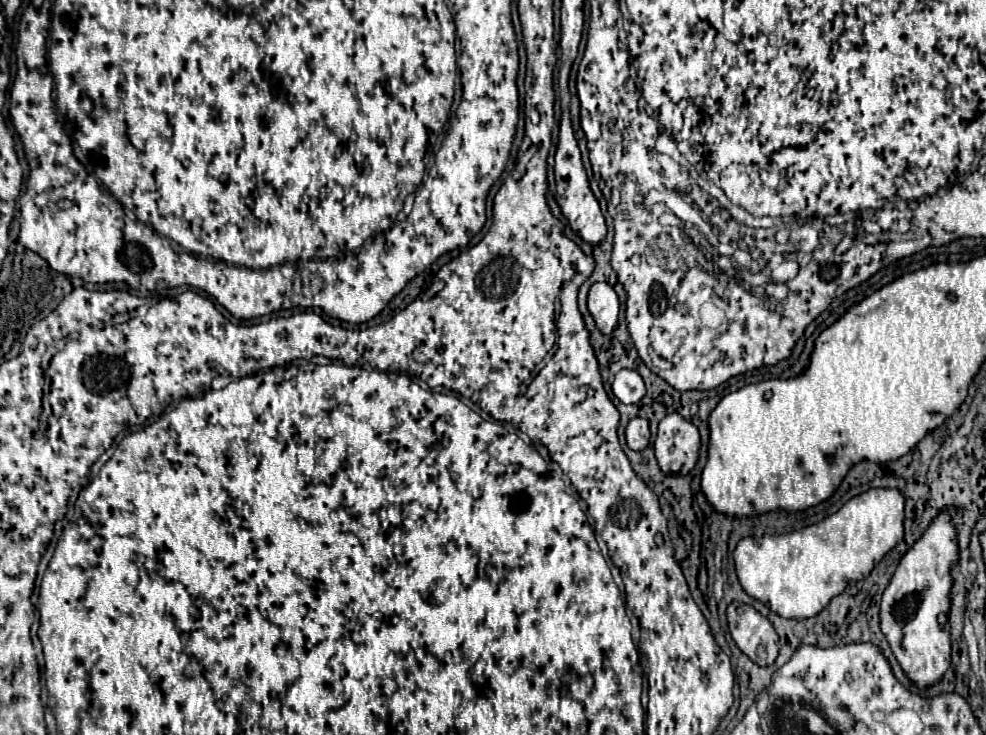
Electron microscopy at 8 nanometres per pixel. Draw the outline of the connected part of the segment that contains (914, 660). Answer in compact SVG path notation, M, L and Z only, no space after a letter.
M951 510L935 518L929 530L901 558L881 600L881 632L885 634L893 656L917 688L927 688L943 680L951 664L949 632L939 628L937 616L949 610L951 564L957 560L957 532L951 524Z

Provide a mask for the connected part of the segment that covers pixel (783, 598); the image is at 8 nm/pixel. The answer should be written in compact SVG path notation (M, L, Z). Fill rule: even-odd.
M871 488L851 498L839 512L827 516L819 524L805 526L791 534L743 538L739 540L733 558L741 588L755 600L769 606L781 618L811 618L817 616L849 582L857 582L877 566L877 562L903 538L903 496L899 490Z

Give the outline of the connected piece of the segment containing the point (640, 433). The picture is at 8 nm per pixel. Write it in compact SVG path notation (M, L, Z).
M633 418L627 424L625 438L631 450L643 450L649 444L649 422L645 418Z

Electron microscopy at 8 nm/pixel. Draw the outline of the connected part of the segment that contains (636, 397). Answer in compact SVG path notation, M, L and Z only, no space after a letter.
M621 370L621 372L617 372L611 388L613 388L613 394L623 404L635 404L635 402L639 402L645 396L643 378L635 370Z

